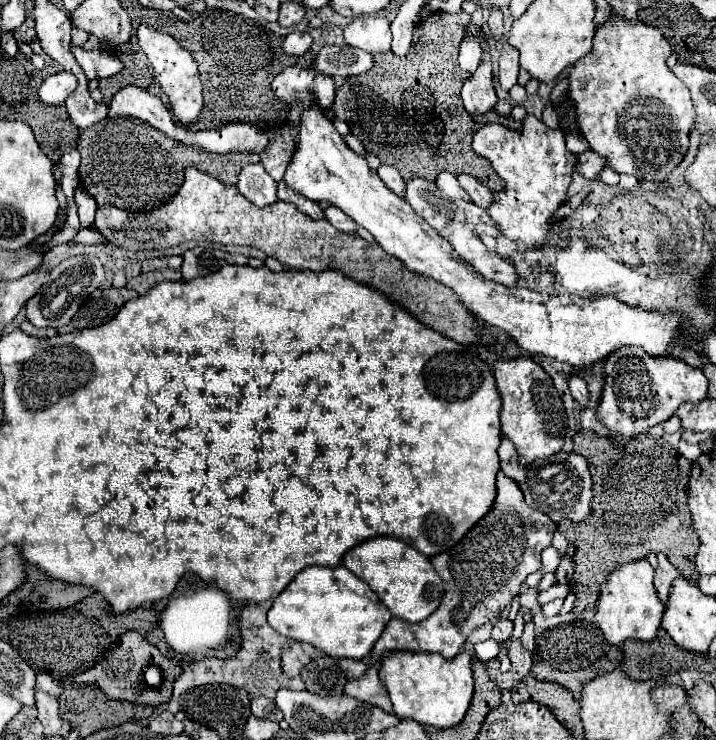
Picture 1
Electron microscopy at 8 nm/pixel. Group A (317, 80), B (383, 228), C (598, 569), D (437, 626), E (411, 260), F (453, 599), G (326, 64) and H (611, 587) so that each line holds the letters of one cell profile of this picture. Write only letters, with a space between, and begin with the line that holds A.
A
B E
C
D F
G
H

